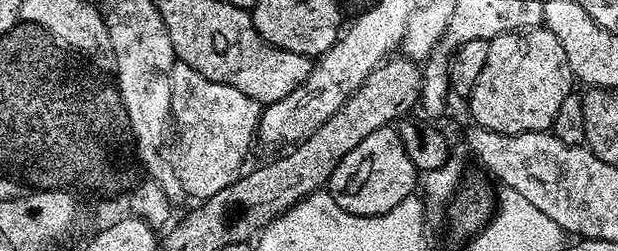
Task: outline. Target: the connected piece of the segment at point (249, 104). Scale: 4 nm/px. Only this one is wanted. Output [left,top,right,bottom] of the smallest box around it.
[171,63,261,201]

